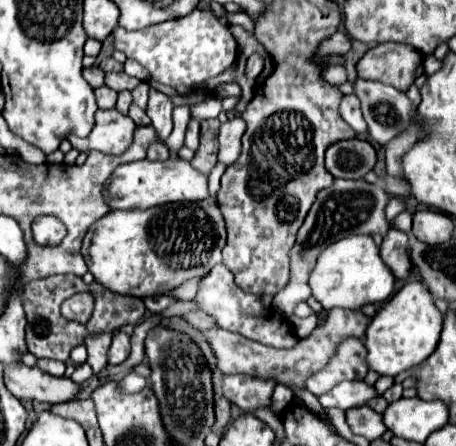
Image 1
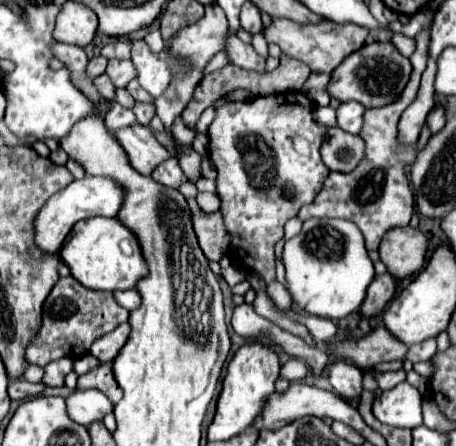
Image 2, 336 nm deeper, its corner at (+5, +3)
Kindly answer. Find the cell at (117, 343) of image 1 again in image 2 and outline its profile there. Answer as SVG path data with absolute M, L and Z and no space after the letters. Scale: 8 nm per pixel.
M121 324L113 332L109 332L107 336L101 336L99 340L95 340L95 344L91 346L91 354L99 362L113 362L115 356L125 346L125 342L129 340L129 334L131 334L131 326L129 324Z

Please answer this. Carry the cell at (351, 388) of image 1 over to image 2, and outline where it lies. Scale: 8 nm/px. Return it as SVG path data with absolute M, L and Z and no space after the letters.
M397 370L397 372L373 372L379 384L379 390L391 390L393 386L397 386L399 382L405 380L405 370Z

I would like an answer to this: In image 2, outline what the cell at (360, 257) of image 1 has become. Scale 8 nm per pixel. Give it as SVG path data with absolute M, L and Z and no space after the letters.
M315 218L303 222L299 236L285 242L283 264L293 302L305 312L331 320L345 318L359 310L375 276L373 262L365 250L363 234L349 220Z

